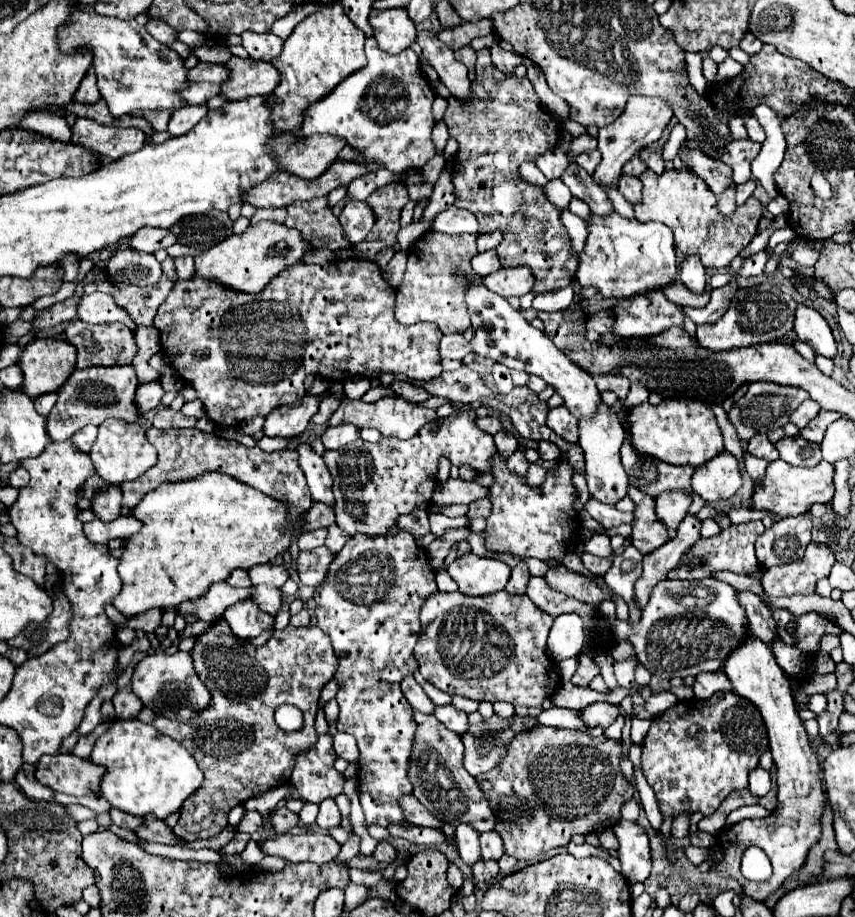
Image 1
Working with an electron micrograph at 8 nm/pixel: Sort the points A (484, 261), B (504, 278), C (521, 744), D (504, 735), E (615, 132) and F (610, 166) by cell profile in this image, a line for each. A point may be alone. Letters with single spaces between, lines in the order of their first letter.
A
B
C
D
E F

